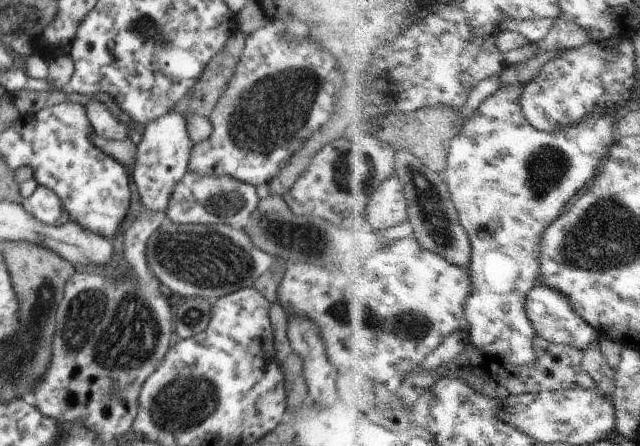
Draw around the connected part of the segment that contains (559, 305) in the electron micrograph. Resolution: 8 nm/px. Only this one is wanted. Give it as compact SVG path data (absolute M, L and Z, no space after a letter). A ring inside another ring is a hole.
M536 285L527 299L527 310L540 336L557 344L586 349L590 347L590 343L594 343L599 339L599 331L585 319L582 319L582 316L576 311L571 301L560 290L555 290L553 287L546 285Z

